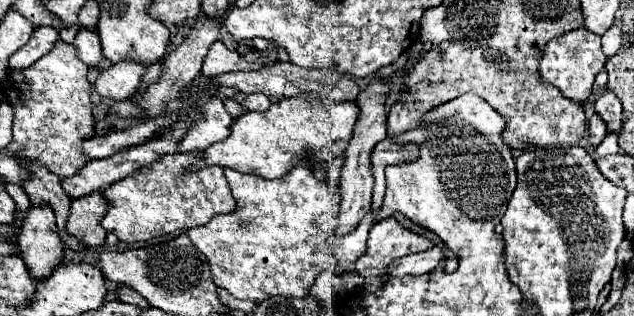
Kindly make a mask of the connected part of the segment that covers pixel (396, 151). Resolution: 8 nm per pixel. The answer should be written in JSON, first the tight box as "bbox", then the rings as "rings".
{"bbox":[371,138,418,210],"rings":[[[384,138],[376,144],[372,164],[374,164],[374,196],[372,196],[371,210],[378,210],[384,196],[384,168],[390,164],[406,164],[418,158],[418,144],[396,144],[390,138]]]}

